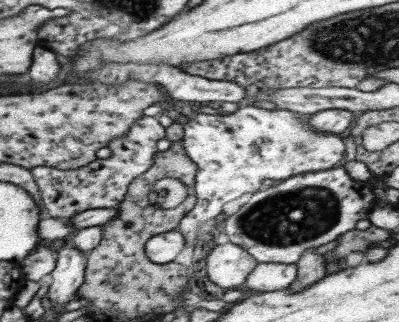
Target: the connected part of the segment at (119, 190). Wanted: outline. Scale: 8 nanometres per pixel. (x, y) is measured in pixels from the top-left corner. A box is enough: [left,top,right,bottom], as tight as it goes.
[29,116,165,219]

